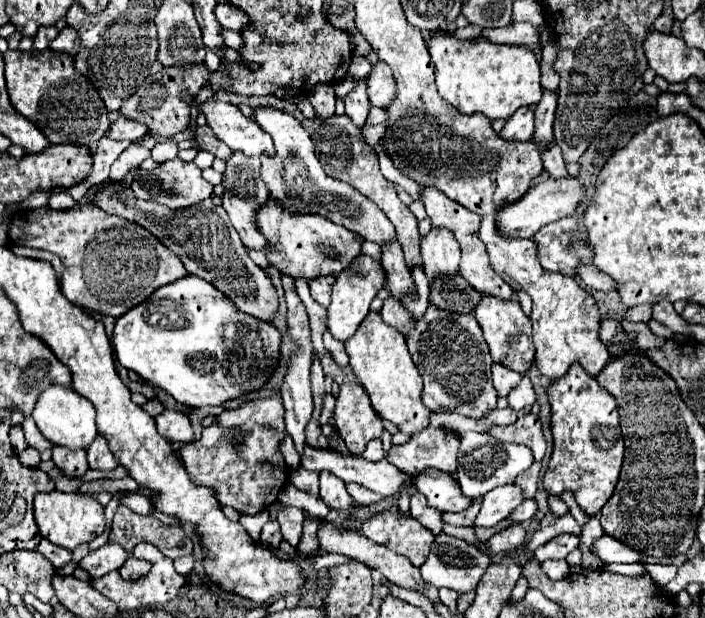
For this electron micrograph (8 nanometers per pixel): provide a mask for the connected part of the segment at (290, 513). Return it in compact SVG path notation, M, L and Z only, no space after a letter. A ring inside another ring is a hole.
M283 506L277 512L277 522L281 524L281 534L283 538L291 544L297 546L303 530L303 510L293 508L293 506Z

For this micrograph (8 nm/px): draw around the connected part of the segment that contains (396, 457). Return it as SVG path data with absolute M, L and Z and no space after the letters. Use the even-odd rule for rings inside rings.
M427 428L421 434L411 436L407 444L393 446L387 460L411 476L421 474L421 470L427 468L453 474L457 470L457 450L459 436L453 430Z

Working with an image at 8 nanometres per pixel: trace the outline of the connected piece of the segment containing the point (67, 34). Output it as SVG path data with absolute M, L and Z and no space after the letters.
M67 26L67 28L63 28L63 30L59 32L59 36L51 42L49 50L61 52L61 54L69 54L71 58L75 58L77 52L79 52L79 44L81 44L81 42L79 42L77 32Z

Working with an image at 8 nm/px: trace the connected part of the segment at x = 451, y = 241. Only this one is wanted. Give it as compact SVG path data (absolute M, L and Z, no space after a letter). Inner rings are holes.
M431 228L427 236L421 236L421 256L425 264L425 274L429 280L435 276L455 276L459 266L459 242L447 228Z

